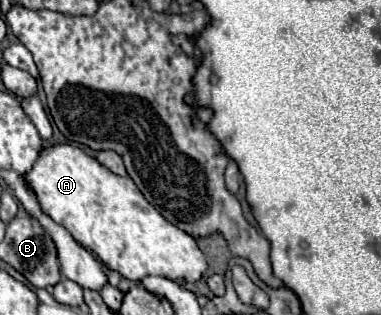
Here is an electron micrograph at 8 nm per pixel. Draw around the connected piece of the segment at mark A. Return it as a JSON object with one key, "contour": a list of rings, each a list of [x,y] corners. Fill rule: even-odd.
{"contour":[[[53,144],[45,146],[33,164],[33,168],[25,174],[25,182],[29,190],[35,194],[41,210],[57,224],[69,230],[69,234],[87,250],[97,254],[97,258],[111,270],[117,270],[123,278],[129,280],[141,280],[147,274],[179,280],[185,278],[189,282],[195,282],[203,276],[207,270],[205,256],[197,248],[195,238],[191,238],[187,232],[181,232],[177,226],[169,224],[139,192],[139,188],[133,184],[129,176],[113,176],[109,168],[103,164],[97,164],[97,160],[89,154],[85,154],[81,148],[71,144]]]}

